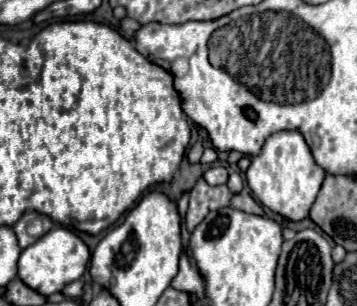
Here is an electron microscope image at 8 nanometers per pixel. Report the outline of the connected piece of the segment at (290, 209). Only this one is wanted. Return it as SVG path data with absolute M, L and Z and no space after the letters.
M280 131L270 135L262 145L262 151L252 157L252 163L246 171L246 181L256 201L290 221L308 217L308 211L324 177L324 171L316 165L316 161L312 161L312 153L304 137L300 137L300 133L296 131Z

